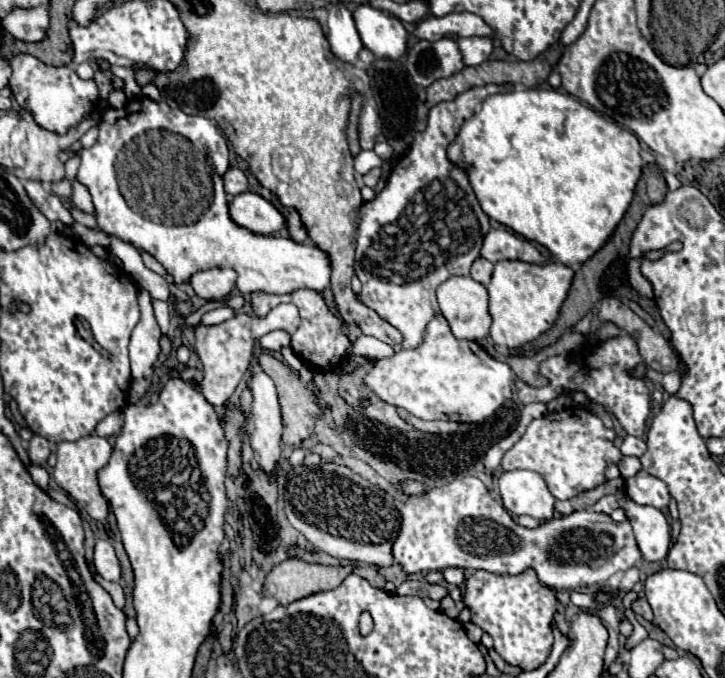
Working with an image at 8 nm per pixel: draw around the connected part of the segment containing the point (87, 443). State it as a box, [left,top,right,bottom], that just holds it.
[53,434,113,520]

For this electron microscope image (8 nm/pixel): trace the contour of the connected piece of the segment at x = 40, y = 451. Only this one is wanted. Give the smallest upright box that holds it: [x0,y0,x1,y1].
[27,436,51,464]

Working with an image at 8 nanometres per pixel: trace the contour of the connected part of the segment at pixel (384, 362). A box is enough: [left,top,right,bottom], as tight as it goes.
[363,314,513,422]

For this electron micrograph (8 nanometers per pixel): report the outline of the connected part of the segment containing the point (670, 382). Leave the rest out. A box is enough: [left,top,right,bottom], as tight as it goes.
[661,372,681,394]

